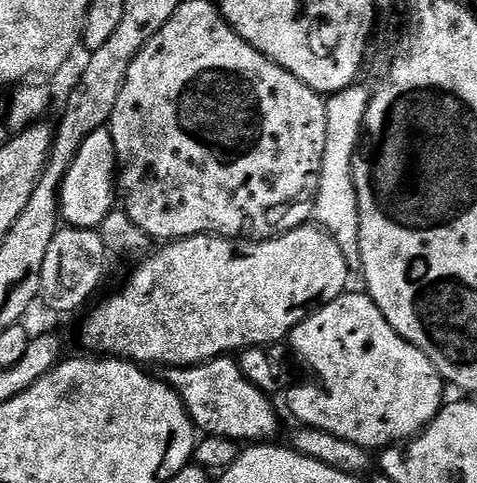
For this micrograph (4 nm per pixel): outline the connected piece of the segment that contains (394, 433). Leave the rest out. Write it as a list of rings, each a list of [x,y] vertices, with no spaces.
[[[352,292],[338,296],[311,312],[304,322],[290,331],[288,344],[308,363],[314,364],[322,379],[322,388],[294,388],[290,393],[287,391],[286,404],[291,414],[299,420],[299,425],[336,434],[336,438],[356,442],[356,446],[367,450],[381,450],[414,439],[435,420],[438,411],[444,407],[444,381],[423,352],[416,350],[416,346],[400,338],[400,334],[388,326],[384,314],[380,314],[369,294]]]

